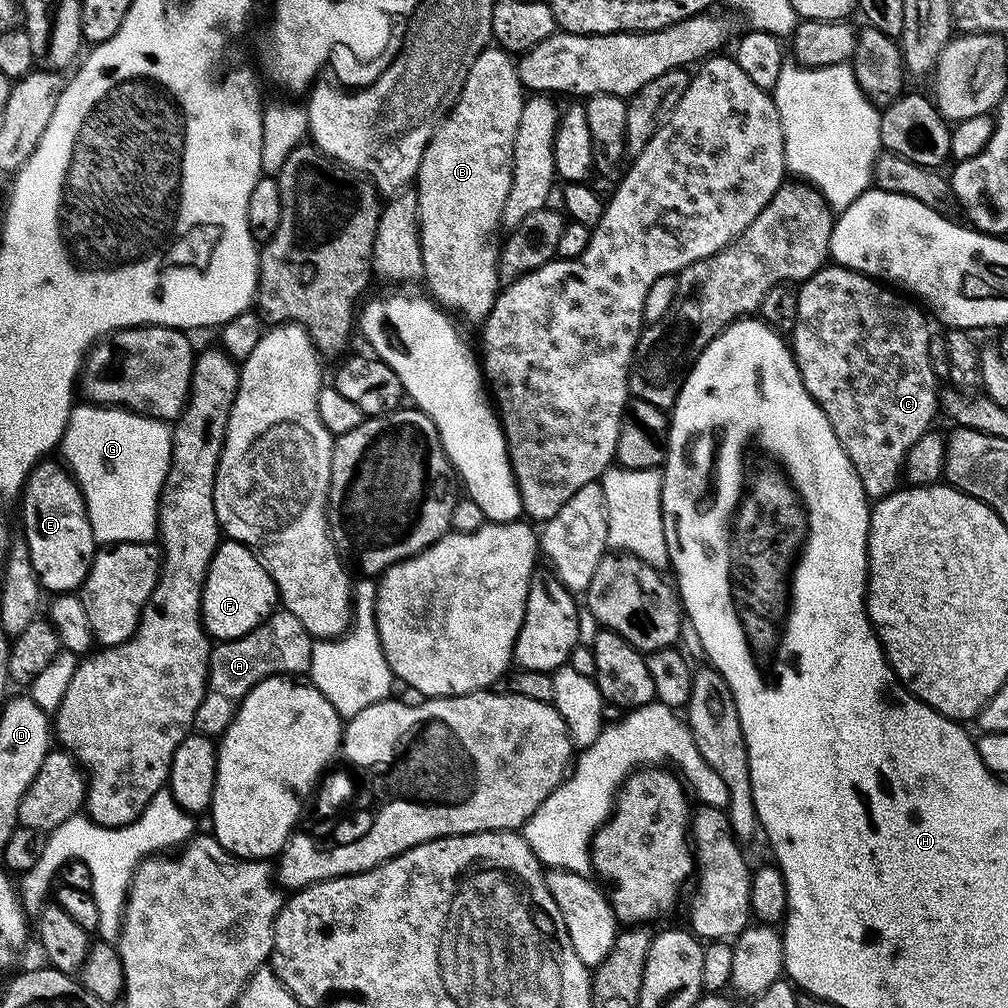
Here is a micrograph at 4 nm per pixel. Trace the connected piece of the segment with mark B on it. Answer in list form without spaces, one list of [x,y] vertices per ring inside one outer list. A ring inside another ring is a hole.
[[[499,46],[483,48],[478,54],[478,58],[474,58],[474,62],[466,74],[466,82],[458,94],[456,105],[448,111],[448,115],[445,116],[439,126],[437,126],[436,133],[430,138],[430,142],[422,154],[420,165],[416,171],[416,179],[414,181],[416,193],[414,193],[414,199],[416,209],[418,210],[418,218],[420,219],[420,245],[422,246],[422,262],[424,263],[423,279],[425,281],[428,280],[429,289],[427,288],[427,291],[431,293],[437,304],[443,306],[445,309],[451,310],[453,313],[461,312],[466,319],[476,320],[476,322],[483,322],[490,314],[490,310],[494,306],[497,296],[499,296],[502,291],[498,240],[495,240],[492,235],[495,234],[496,227],[501,227],[502,217],[504,215],[504,203],[510,194],[510,186],[512,185],[512,147],[514,146],[514,134],[518,134],[518,121],[522,119],[522,106],[524,105],[525,99],[526,90],[520,85],[518,70],[516,69],[516,60]]]

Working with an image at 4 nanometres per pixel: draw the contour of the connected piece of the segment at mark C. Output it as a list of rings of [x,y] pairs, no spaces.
[[[841,264],[820,268],[799,285],[798,318],[790,333],[792,356],[806,390],[826,414],[842,450],[846,450],[846,458],[850,458],[862,482],[862,490],[872,502],[897,491],[910,446],[930,431],[935,425],[932,423],[936,412],[938,416],[942,408],[941,393],[936,393],[938,379],[930,364],[934,338],[928,329],[929,317],[919,303],[891,290],[896,291],[887,283],[843,268]]]

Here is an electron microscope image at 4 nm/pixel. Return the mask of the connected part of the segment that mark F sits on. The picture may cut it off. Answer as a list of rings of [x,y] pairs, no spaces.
[[[229,538],[221,542],[204,575],[204,589],[200,599],[204,631],[209,637],[216,642],[242,638],[242,634],[257,628],[277,608],[275,580],[257,553]]]

